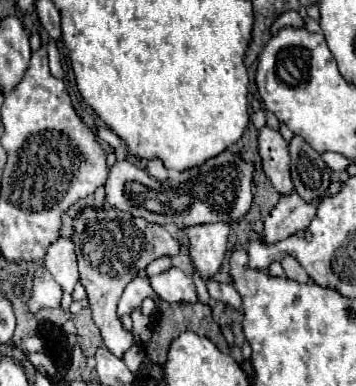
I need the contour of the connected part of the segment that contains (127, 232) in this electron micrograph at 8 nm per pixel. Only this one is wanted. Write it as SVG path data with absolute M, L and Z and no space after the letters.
M85 207L73 219L73 245L79 263L81 285L87 289L89 305L93 311L93 321L97 323L103 345L115 355L123 357L125 351L135 343L133 335L127 333L121 321L115 315L117 301L127 287L153 259L163 255L175 255L179 251L179 241L173 239L169 231L165 231L157 223L149 223L145 219L133 217L129 213L105 215L103 207Z

